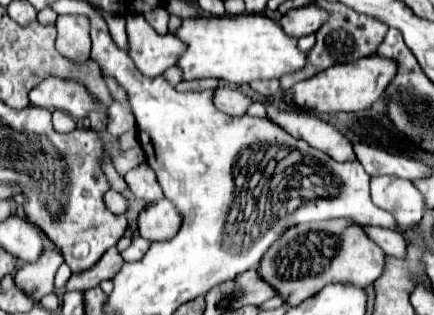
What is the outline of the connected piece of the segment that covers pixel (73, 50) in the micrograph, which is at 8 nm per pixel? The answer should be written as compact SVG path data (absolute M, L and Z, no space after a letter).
M57 16L57 50L73 62L85 62L91 52L89 22L83 16Z

